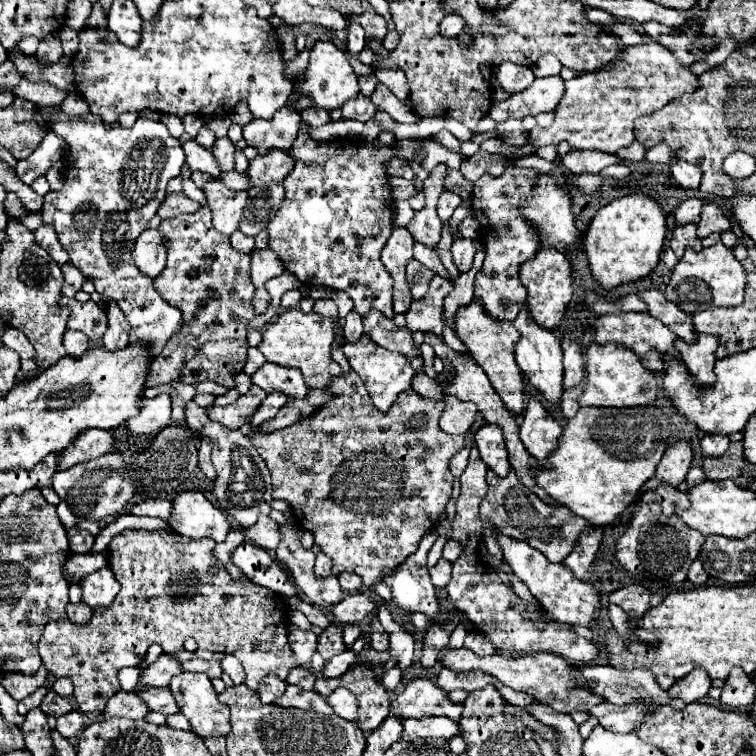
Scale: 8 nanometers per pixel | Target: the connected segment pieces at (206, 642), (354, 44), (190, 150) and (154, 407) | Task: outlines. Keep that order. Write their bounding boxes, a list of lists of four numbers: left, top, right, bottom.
[[38,529,298,721],[346,23,364,57],[182,139,222,181],[126,395,172,439]]

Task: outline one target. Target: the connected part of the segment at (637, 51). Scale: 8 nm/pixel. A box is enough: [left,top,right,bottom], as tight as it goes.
[526,41,696,155]

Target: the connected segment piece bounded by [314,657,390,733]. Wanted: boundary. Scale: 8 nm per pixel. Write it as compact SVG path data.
M364 657L358 659L358 663L350 671L346 671L346 675L340 675L336 679L316 679L314 689L316 691L320 689L320 693L326 697L336 687L346 687L348 691L356 693L358 699L356 723L364 733L374 731L388 717L390 697Z

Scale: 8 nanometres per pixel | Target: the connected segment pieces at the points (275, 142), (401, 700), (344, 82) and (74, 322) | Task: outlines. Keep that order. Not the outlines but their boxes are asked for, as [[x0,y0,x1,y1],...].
[[244,105,304,153],[390,679,462,721],[294,41,360,111],[60,297,108,341]]

